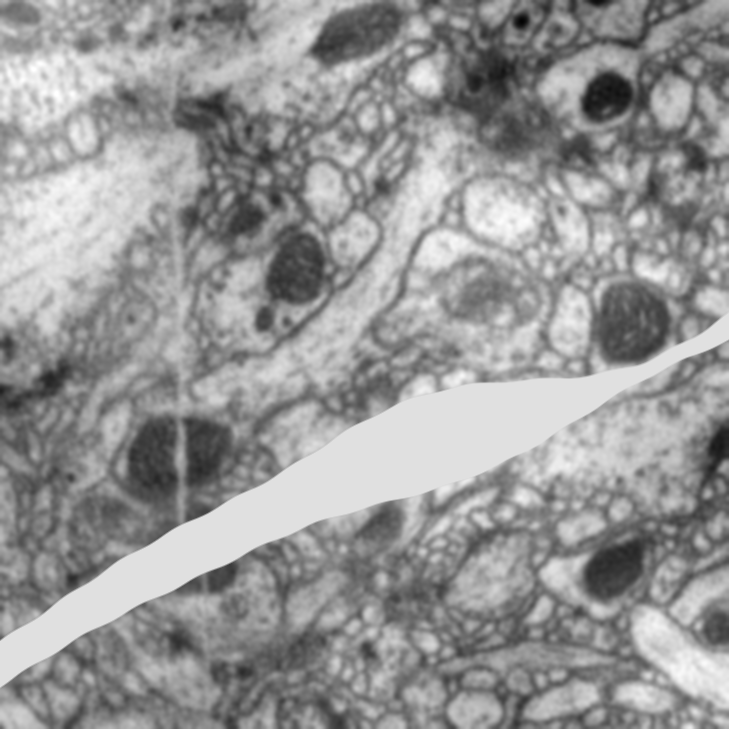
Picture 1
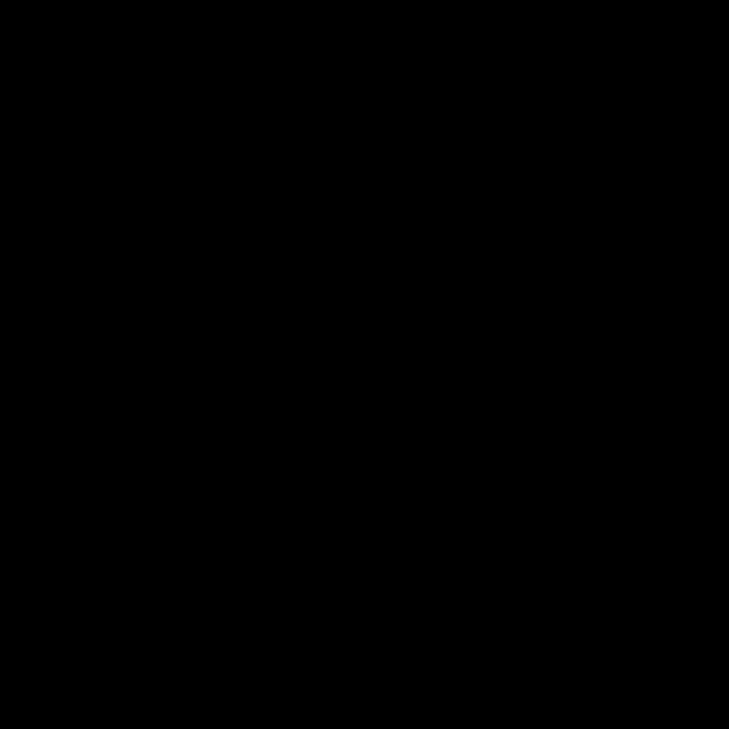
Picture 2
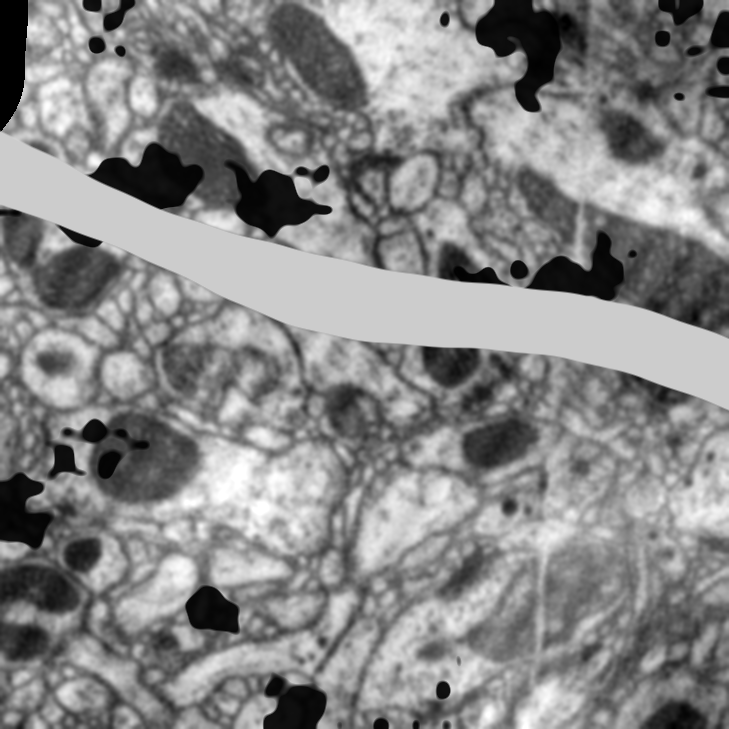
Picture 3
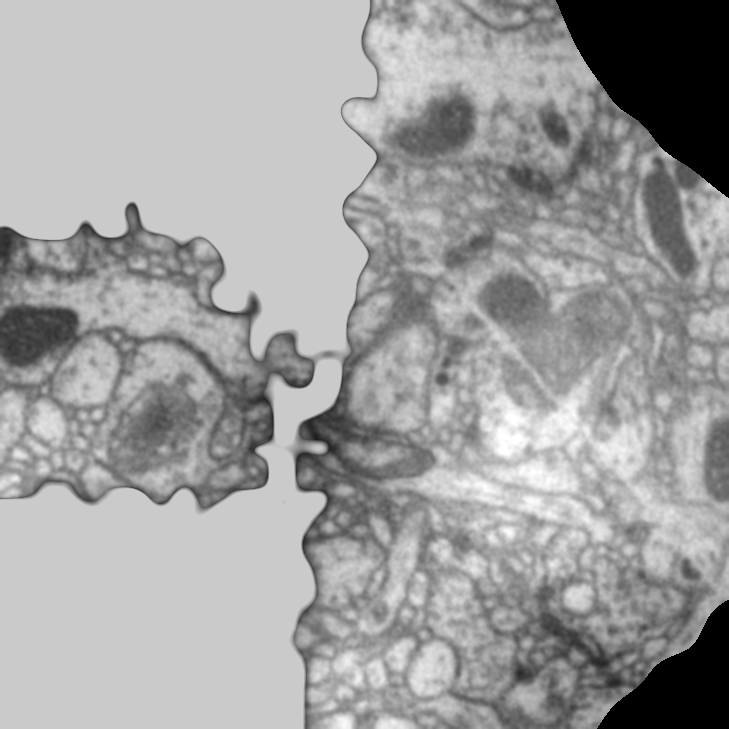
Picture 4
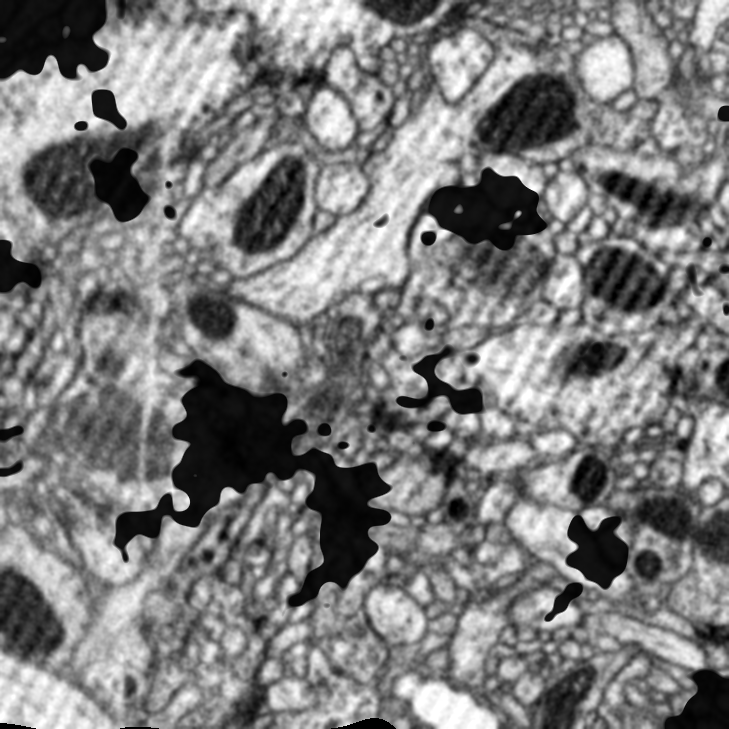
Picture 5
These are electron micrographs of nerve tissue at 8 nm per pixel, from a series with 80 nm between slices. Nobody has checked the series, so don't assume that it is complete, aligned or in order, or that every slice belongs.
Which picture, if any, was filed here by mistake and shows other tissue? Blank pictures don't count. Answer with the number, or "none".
none

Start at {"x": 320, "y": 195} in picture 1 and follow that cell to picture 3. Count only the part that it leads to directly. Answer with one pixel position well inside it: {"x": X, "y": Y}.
{"x": 411, "y": 183}

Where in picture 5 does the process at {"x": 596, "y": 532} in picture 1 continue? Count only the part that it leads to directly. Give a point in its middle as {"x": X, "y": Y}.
{"x": 516, "y": 453}

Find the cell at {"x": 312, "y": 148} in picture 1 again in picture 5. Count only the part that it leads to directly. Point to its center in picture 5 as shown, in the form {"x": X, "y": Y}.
{"x": 372, "y": 101}

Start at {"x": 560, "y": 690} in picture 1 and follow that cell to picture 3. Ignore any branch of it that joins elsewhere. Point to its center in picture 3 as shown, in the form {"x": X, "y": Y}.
{"x": 78, "y": 696}

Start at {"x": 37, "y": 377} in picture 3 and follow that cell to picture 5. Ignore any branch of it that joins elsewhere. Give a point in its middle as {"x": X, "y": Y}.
{"x": 628, "y": 286}

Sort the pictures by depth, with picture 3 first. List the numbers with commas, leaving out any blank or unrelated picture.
3, 5, 4, 1

